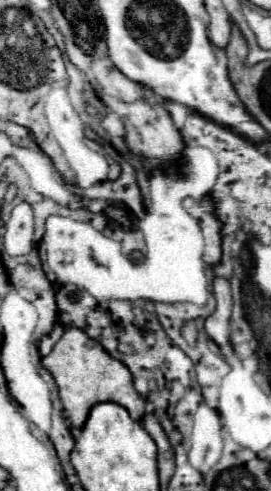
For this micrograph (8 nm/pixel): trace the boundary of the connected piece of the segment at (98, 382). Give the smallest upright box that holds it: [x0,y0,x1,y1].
[42,327,146,427]

